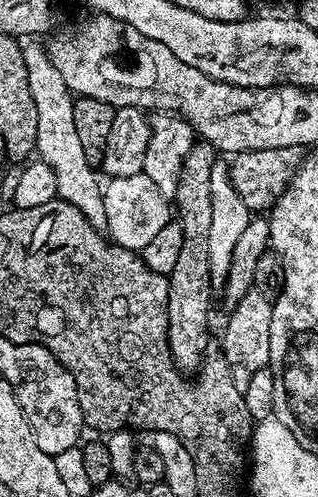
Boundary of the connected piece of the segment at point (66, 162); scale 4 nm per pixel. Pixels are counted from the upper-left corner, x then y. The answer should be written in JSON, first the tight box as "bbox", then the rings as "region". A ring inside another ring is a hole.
{"bbox":[19,35,106,229],"region":[[[24,35],[19,38],[22,59],[26,63],[26,79],[30,83],[30,99],[38,110],[38,139],[36,153],[39,160],[46,162],[54,171],[56,196],[66,203],[74,203],[86,219],[96,229],[106,226],[102,181],[96,178],[97,170],[86,159],[78,140],[78,130],[74,127],[74,94],[68,89],[61,72],[54,67],[45,52],[45,44],[35,36]]]}

